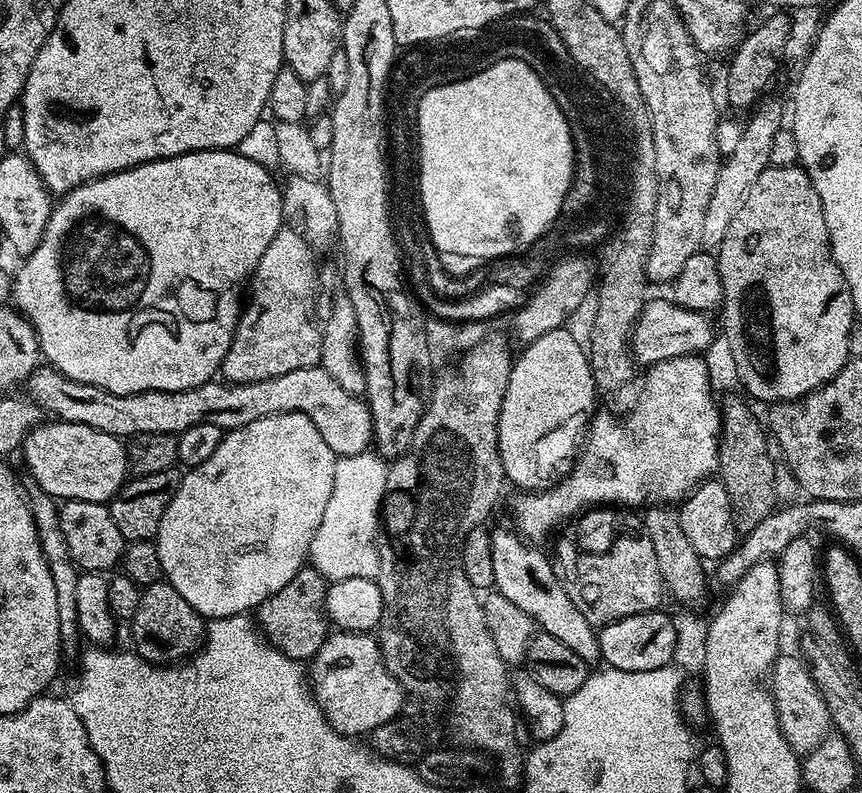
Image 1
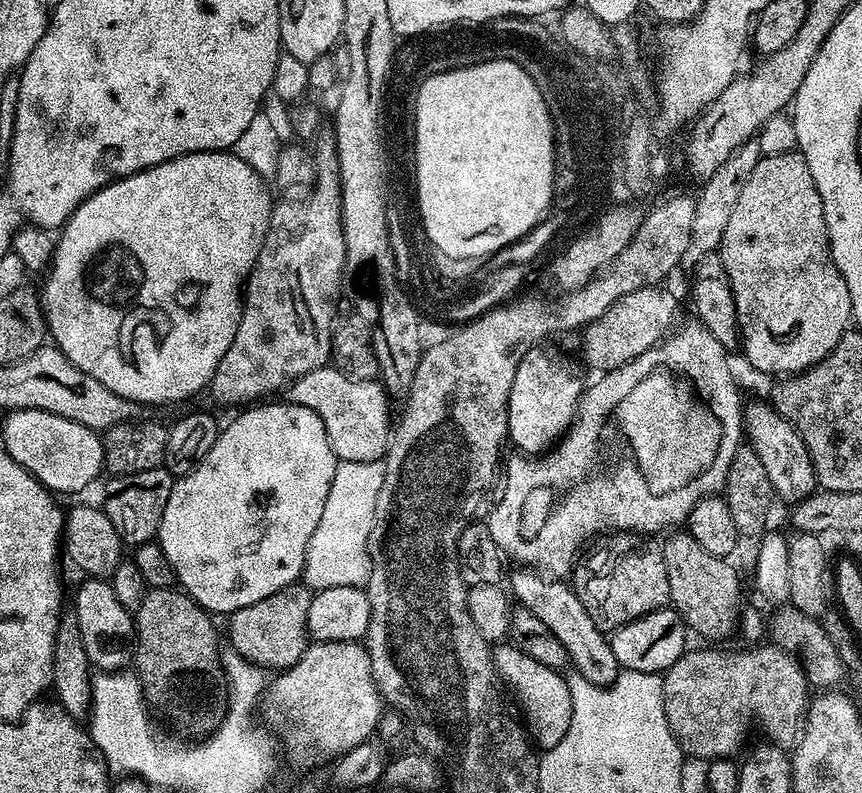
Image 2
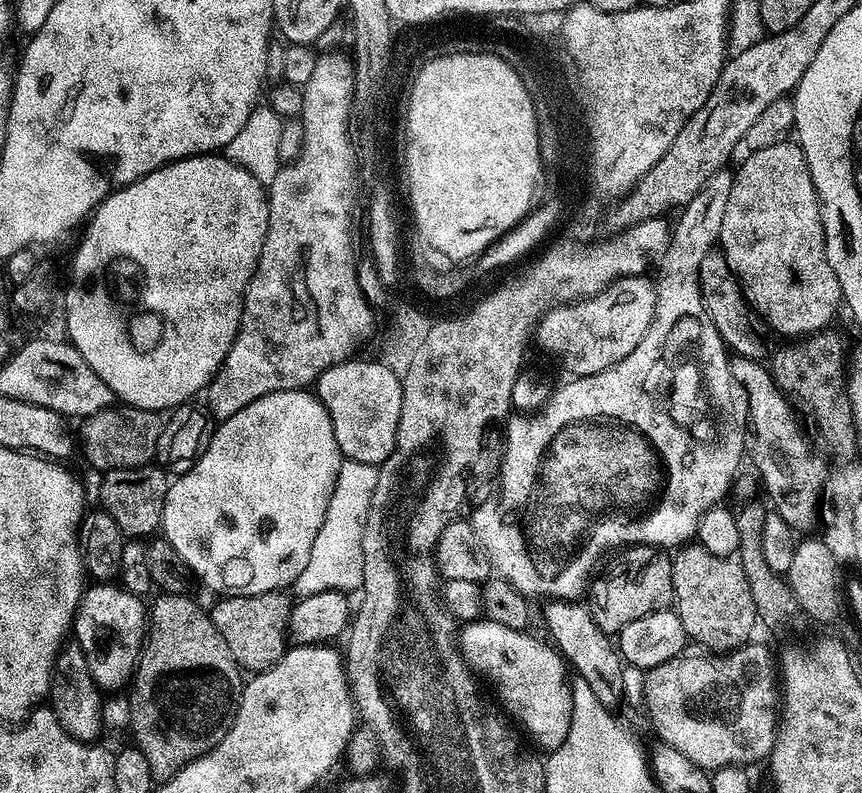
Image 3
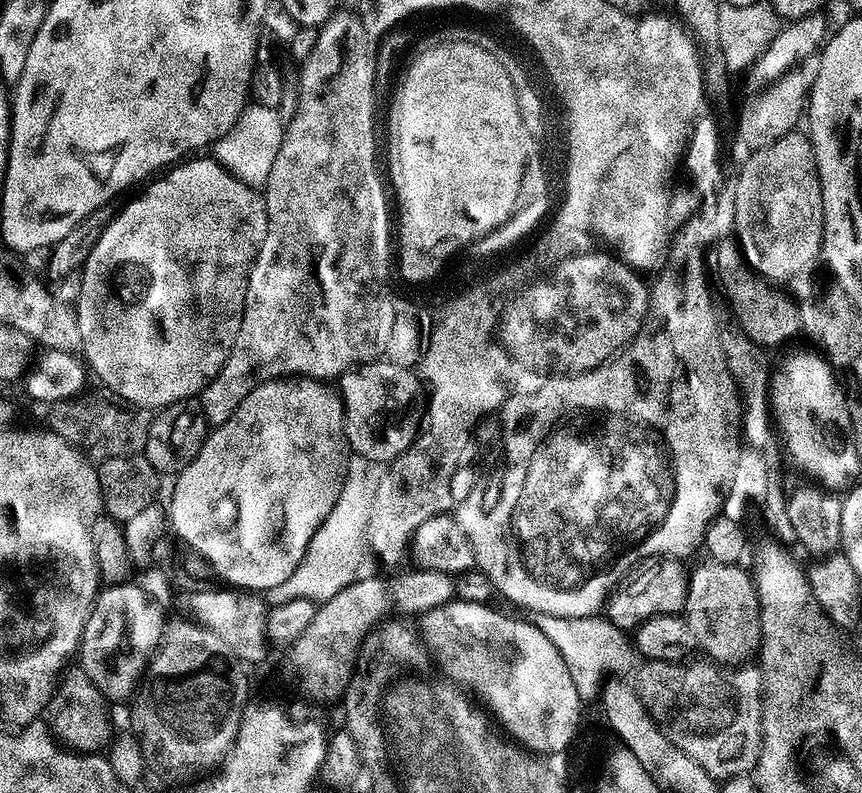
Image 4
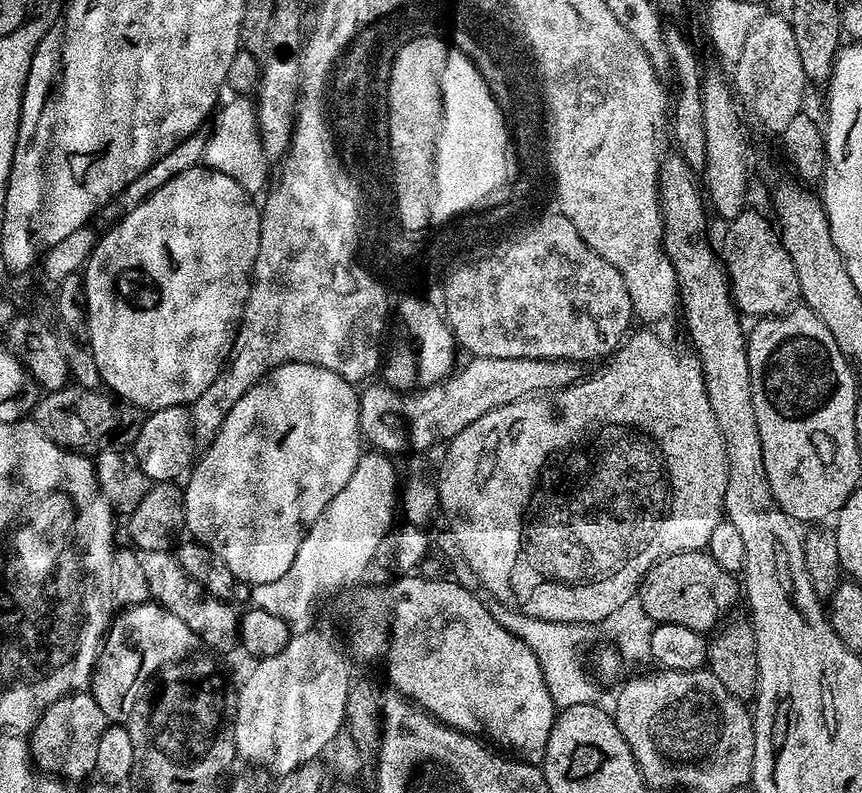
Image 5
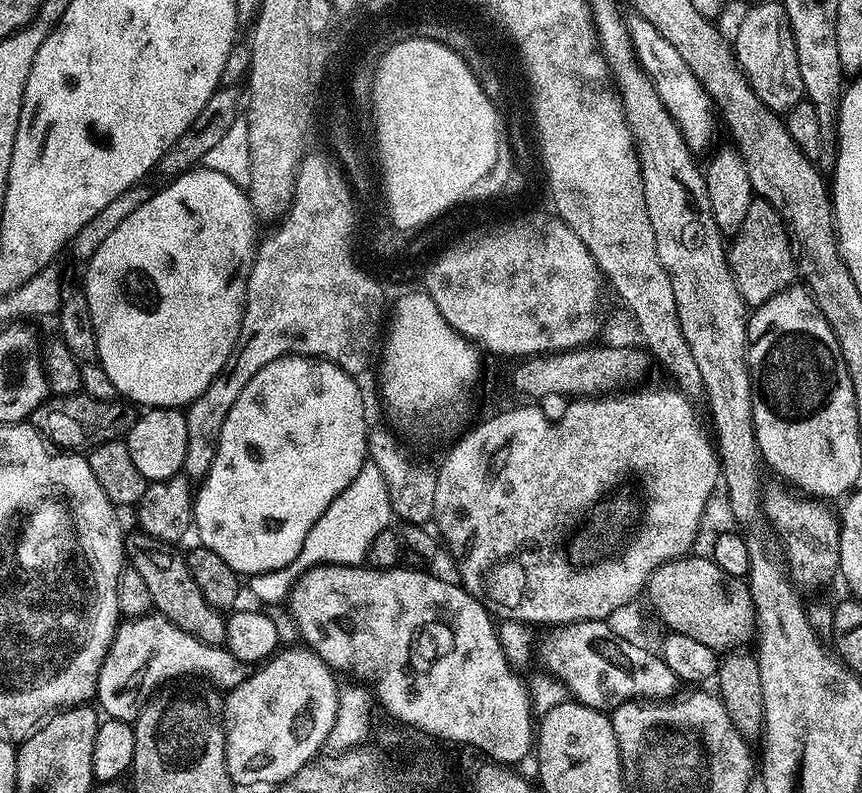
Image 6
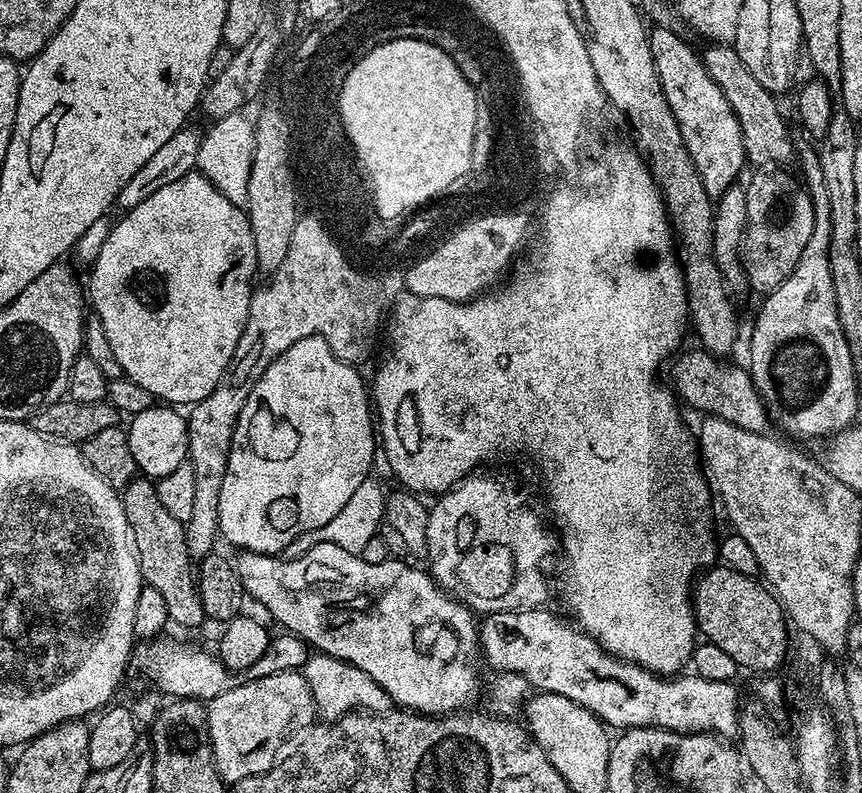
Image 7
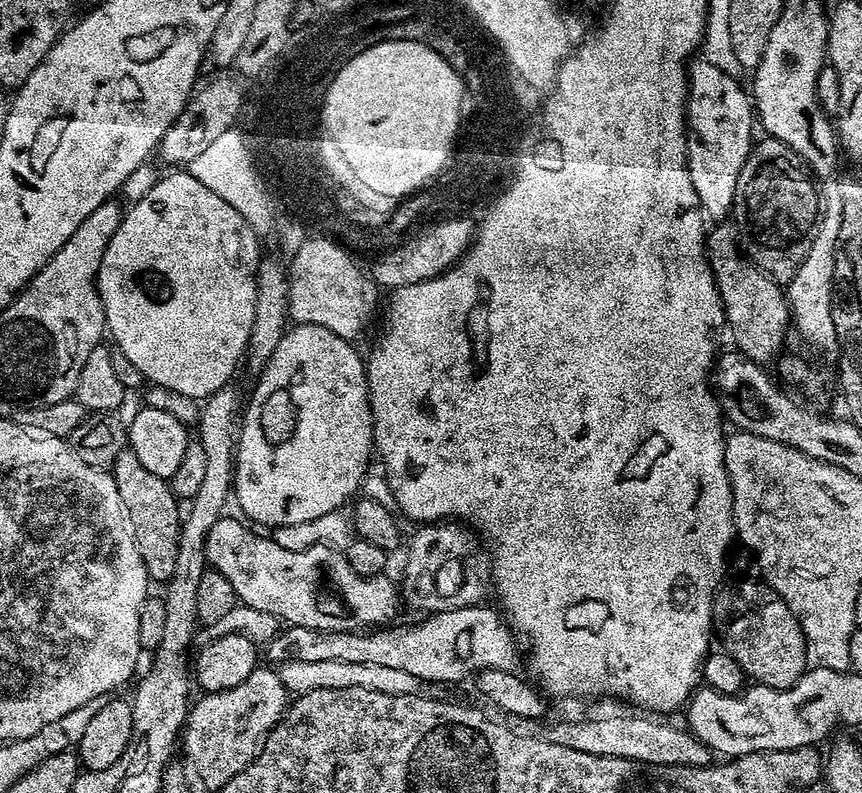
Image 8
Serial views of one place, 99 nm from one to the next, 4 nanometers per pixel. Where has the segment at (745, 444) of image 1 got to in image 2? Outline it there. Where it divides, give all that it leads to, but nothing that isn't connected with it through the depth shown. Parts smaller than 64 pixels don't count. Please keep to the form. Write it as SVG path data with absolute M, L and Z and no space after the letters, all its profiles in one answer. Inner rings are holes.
M742 446L734 454L730 462L730 470L726 474L726 482L722 489L722 498L730 506L730 515L734 518L734 550L731 559L741 573L750 574L758 562L758 549L762 547L764 533L769 531L768 507L774 501L774 493L770 486L770 477L762 466L758 454L750 446Z

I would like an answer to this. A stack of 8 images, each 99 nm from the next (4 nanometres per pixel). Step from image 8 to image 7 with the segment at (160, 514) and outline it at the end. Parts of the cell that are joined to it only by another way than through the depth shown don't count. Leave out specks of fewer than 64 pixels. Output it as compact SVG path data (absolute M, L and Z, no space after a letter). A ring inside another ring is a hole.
M137 478L130 481L122 489L122 499L130 530L134 534L136 557L140 563L143 583L154 586L154 590L159 590L162 594L162 599L166 601L169 621L173 625L177 624L180 628L196 628L200 623L205 623L206 617L197 589L197 577L186 550L184 524L167 513L166 506L162 506L155 483L151 479Z

